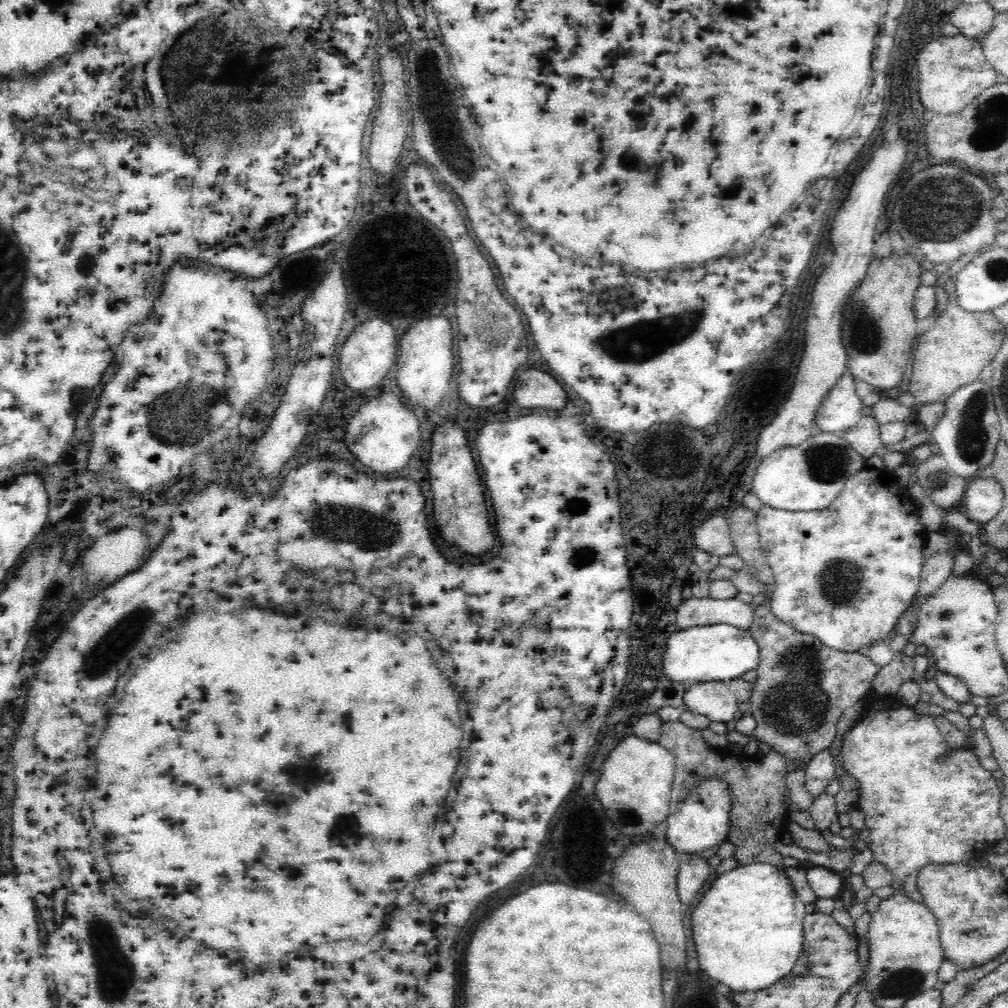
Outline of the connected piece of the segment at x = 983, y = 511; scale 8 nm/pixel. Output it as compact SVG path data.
M976 478L968 484L963 497L966 516L970 521L986 525L1003 508L1002 484L994 478Z

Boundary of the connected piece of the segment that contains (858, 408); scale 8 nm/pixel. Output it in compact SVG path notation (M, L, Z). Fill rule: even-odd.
M847 370L818 406L814 423L817 423L822 431L842 433L860 422L864 405L856 394L854 380Z

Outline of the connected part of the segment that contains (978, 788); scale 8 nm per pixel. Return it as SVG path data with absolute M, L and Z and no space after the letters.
M912 707L908 708L898 708L898 710L872 710L866 714L864 720L860 719L858 724L848 725L848 732L842 736L842 765L846 772L858 779L858 800L856 807L860 809L865 814L865 828L868 828L869 836L871 842L868 846L872 849L874 853L874 860L884 864L890 872L892 872L893 880L901 882L901 889L906 895L908 895L912 900L918 903L922 903L922 895L918 890L916 879L918 871L928 863L969 863L972 854L978 848L978 844L990 844L990 842L1002 840L1005 838L1006 827L1001 817L999 808L999 802L1001 799L1001 787L997 785L997 780L992 776L992 773L987 769L984 769L978 757L974 754L972 749L964 747L958 747L955 749L950 749L946 739L940 735L938 727L936 727L936 722L933 716L921 715L916 713Z

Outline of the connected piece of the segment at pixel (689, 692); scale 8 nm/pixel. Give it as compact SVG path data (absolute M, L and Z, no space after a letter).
M725 681L692 682L684 691L683 704L712 722L727 723L739 715L738 699Z

